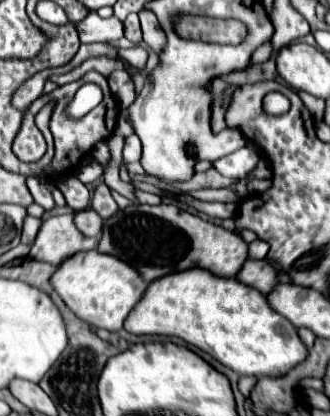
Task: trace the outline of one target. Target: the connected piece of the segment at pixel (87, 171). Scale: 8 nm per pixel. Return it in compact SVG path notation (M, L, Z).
M99 163L85 165L85 167L81 167L79 173L77 173L79 181L83 181L85 185L87 185L87 183L93 183L93 181L97 181L97 179L101 179L101 175L103 175L103 165L99 165Z

